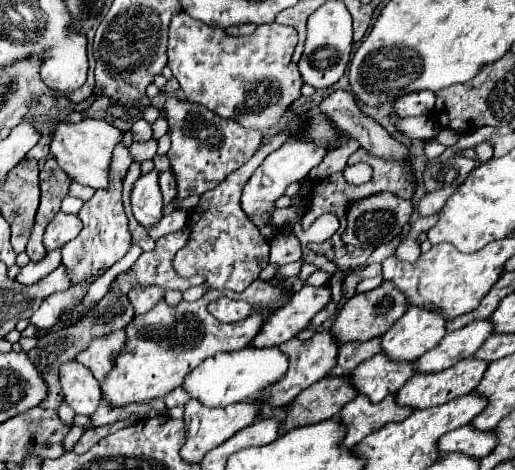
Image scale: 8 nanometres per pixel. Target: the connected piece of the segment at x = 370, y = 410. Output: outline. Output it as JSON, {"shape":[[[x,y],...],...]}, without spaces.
{"shape":[[[358,394],[340,412],[340,420],[346,422],[346,426],[348,426],[348,434],[344,438],[344,444],[348,448],[352,448],[362,438],[366,438],[368,434],[382,428],[386,422],[404,420],[412,412],[414,412],[414,408],[400,406],[396,402],[396,394],[384,398],[382,402],[370,402],[370,398],[366,394]]]}

